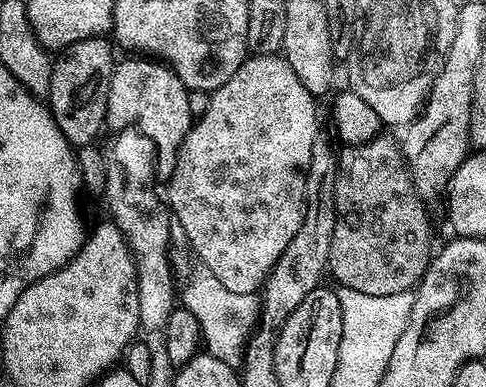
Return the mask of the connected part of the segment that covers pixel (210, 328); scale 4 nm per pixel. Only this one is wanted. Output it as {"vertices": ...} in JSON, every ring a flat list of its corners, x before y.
{"vertices":[[197,267,184,287,182,284,179,301,197,318,200,338,206,354,225,361,233,368,238,368,242,364,244,347,258,324,261,314,260,298,256,294,230,292,212,272,204,267]]}

